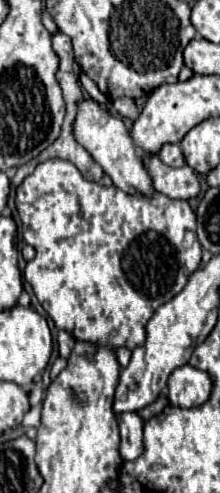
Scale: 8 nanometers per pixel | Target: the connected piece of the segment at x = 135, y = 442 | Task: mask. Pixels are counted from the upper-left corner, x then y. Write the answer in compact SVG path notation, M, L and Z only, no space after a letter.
M135 412L119 414L119 432L121 432L121 458L135 460L143 452L143 420Z

